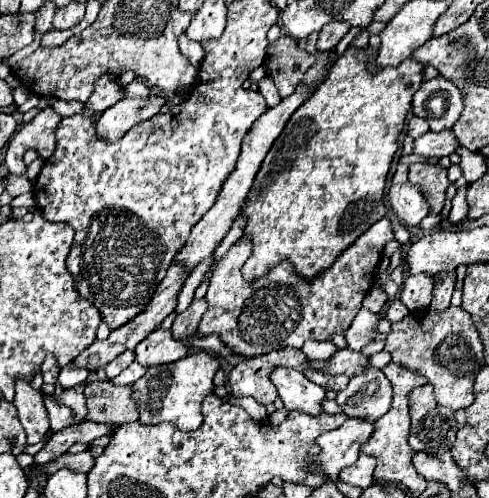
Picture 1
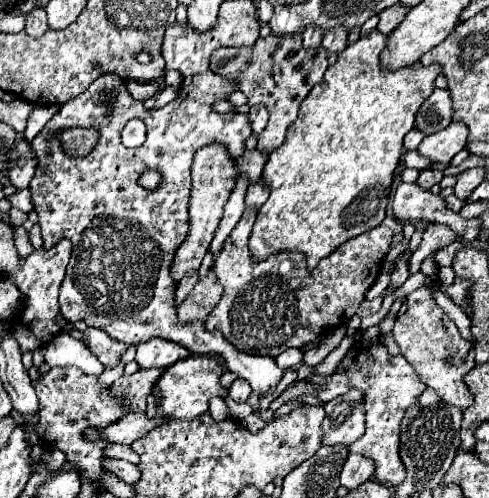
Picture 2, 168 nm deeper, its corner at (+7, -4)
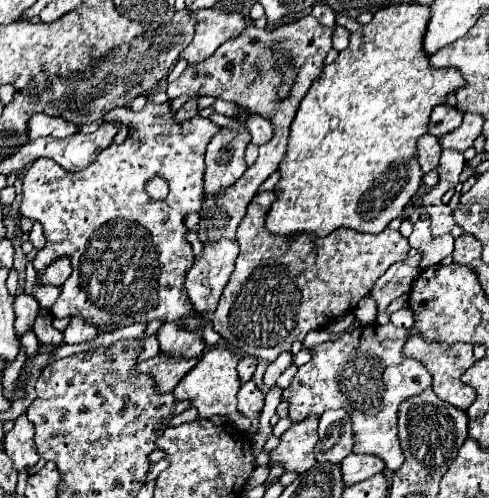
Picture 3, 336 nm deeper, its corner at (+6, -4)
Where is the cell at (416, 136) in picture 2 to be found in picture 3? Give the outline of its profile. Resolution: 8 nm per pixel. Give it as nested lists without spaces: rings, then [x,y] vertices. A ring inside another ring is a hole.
[[[424,134],[418,138],[416,142],[416,158],[420,162],[422,172],[430,172],[436,170],[438,166],[438,158],[440,158],[440,148],[438,148],[438,138],[432,134]]]

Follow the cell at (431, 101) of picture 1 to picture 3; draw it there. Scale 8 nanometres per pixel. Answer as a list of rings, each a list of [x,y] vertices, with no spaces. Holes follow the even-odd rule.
[[[438,104],[438,106],[434,106],[434,110],[430,114],[428,132],[440,138],[442,134],[458,128],[460,122],[462,122],[462,112],[458,112],[456,108],[452,108],[448,104]]]

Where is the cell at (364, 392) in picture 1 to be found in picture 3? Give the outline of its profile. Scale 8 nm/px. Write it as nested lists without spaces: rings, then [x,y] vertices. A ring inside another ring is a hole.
[[[342,408],[338,410],[326,410],[320,416],[320,428],[318,428],[320,440],[316,444],[316,460],[318,462],[334,462],[340,464],[344,456],[352,452],[354,444],[354,432],[348,412]]]

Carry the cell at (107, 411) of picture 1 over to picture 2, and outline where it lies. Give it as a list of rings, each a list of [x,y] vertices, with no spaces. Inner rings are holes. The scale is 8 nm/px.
[[[151,368],[151,370],[137,370],[131,376],[121,376],[111,386],[113,396],[125,396],[131,412],[143,412],[145,400],[163,372],[165,372],[163,368]]]

